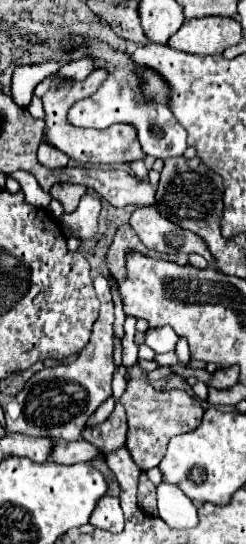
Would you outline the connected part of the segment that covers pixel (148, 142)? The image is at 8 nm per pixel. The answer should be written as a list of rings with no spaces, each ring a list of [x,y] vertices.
[[[72,36],[60,40],[60,50],[62,52],[80,52],[82,56],[92,58],[94,68],[102,68],[108,72],[106,80],[100,84],[98,92],[92,96],[78,100],[70,112],[68,112],[68,122],[74,128],[86,128],[86,130],[106,130],[112,126],[112,122],[122,122],[134,126],[138,132],[138,142],[142,144],[142,152],[152,158],[170,158],[170,156],[182,156],[186,146],[186,130],[174,120],[170,110],[162,104],[156,104],[152,100],[146,102],[142,96],[142,80],[138,74],[138,66],[130,60],[128,52],[114,50],[112,46],[100,42],[100,40],[90,40],[84,36]]]

